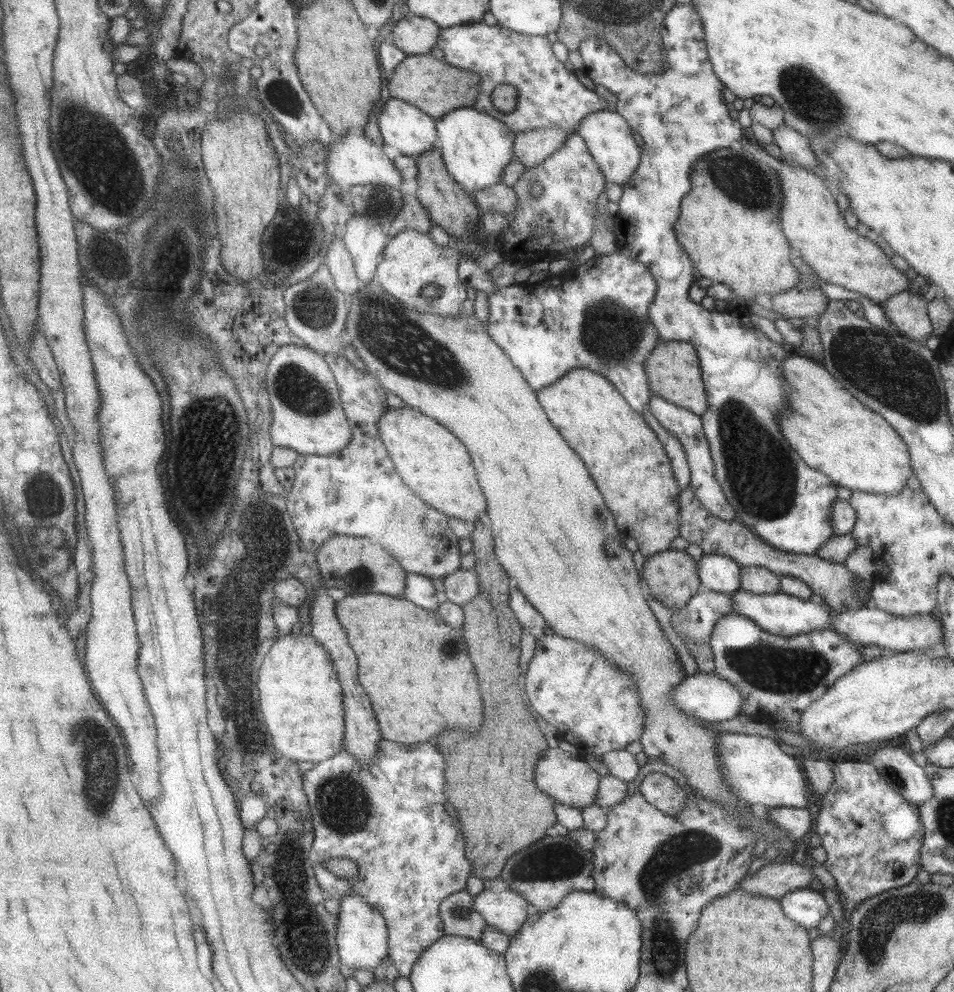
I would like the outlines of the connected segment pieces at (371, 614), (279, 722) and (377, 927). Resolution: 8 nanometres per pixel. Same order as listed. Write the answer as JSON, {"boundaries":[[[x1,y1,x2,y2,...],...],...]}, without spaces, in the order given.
{"boundaries":[[[381,593,346,594,336,602,336,613,347,629,360,661,361,684,371,696,384,739,401,744,421,744,438,740,447,728,481,730,483,696,479,690,479,678,473,674,474,663,461,629,449,626,436,610,417,606,401,596]],[[310,634,279,636,266,654,259,672,261,712,273,736,274,748,297,762,314,765,344,749,344,688,326,648]],[[359,893,348,894,340,901,337,929,336,941,342,964,352,969,360,968,373,972,374,968,377,968,387,955,389,956,388,920]]]}

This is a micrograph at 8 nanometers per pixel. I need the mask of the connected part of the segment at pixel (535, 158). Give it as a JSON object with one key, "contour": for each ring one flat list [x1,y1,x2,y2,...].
{"contour":[[540,128,539,130,527,130,516,134,514,140,514,158,520,160,527,167,539,166,552,154,555,154,567,140,567,137,575,132,567,132,564,128]]}

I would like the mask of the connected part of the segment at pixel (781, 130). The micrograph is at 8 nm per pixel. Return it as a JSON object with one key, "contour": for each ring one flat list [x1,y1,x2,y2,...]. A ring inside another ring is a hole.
{"contour":[[783,124,772,130,772,142,785,158,812,171,816,160,809,148,808,139,796,130]]}

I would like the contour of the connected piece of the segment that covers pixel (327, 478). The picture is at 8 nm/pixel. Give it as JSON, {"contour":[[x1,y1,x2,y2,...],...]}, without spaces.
{"contour":[[337,353,324,354,331,366,342,396,342,404,347,413,353,431,351,442,339,452,330,455,300,455,293,468,295,481,288,495,288,509,299,536,310,551,317,551,325,541,337,535,367,537,389,549,393,556,400,560,408,573,445,578,452,572,461,569,461,550,458,537,450,525,450,516,431,508,417,496,414,490,403,482,396,464,389,456,384,439,380,436,379,423,391,408,387,404,388,391,384,385,367,371,355,368,355,365,343,355]]}

